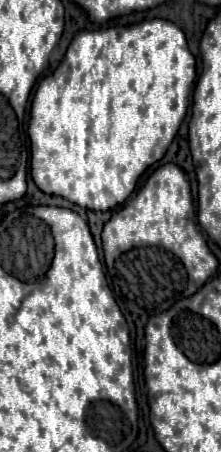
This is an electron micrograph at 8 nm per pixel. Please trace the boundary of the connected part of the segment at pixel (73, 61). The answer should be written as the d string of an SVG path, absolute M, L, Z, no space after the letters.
M144 19L136 25L130 27L108 27L108 29L98 29L98 31L80 31L72 39L72 43L66 49L64 61L54 69L52 75L44 77L32 97L32 109L30 109L30 123L28 123L28 135L30 135L30 149L32 149L32 159L30 159L30 175L34 183L48 195L60 195L80 207L92 209L92 211L108 211L116 205L122 205L132 191L136 189L138 177L154 163L158 163L168 145L172 143L184 115L188 109L190 101L190 91L196 81L196 61L194 55L188 51L186 37L180 27L176 27L172 21L166 19Z

